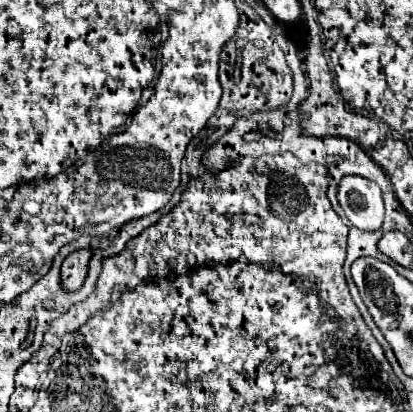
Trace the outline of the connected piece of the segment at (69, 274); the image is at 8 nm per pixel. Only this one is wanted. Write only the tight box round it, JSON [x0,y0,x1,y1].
[61,249,91,291]

